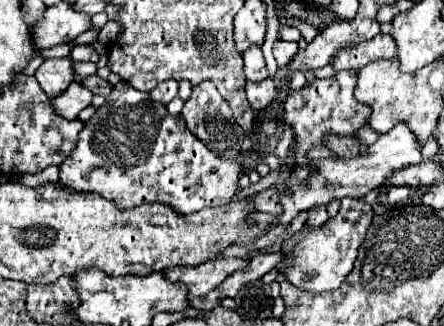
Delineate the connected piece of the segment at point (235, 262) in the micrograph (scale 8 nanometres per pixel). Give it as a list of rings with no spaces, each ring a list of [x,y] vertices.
[[[217,257],[213,261],[201,263],[201,265],[193,265],[193,267],[173,267],[173,269],[165,269],[163,273],[171,279],[171,281],[181,281],[187,285],[191,295],[207,295],[213,287],[217,287],[221,281],[225,281],[231,273],[235,273],[237,269],[243,269],[247,265],[249,259],[223,259]]]

